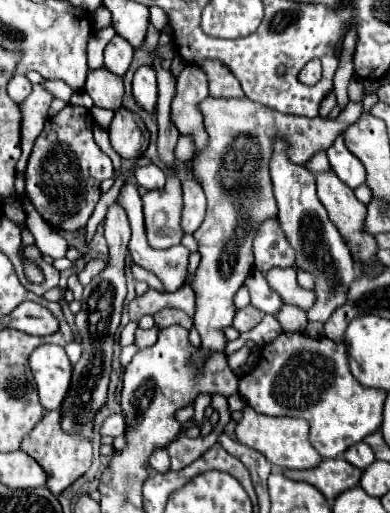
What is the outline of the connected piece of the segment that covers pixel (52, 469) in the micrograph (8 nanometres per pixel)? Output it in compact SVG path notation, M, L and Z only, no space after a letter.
M47 412L37 426L29 432L29 436L23 438L21 450L27 452L31 458L39 462L39 466L47 472L47 486L53 494L61 494L65 488L69 488L81 474L85 474L91 466L93 450L91 442L81 434L67 434L61 428L61 412Z

